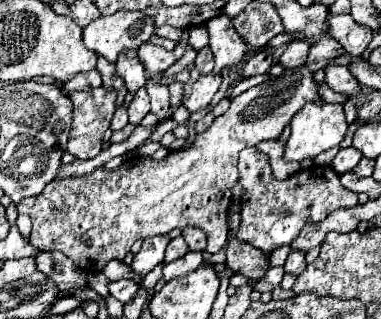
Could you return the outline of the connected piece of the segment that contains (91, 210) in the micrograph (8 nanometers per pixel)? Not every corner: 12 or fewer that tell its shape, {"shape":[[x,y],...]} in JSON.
{"shape":[[306,65],[162,161],[56,179],[30,243],[104,269],[138,239],[228,235],[238,153],[320,97]]}

